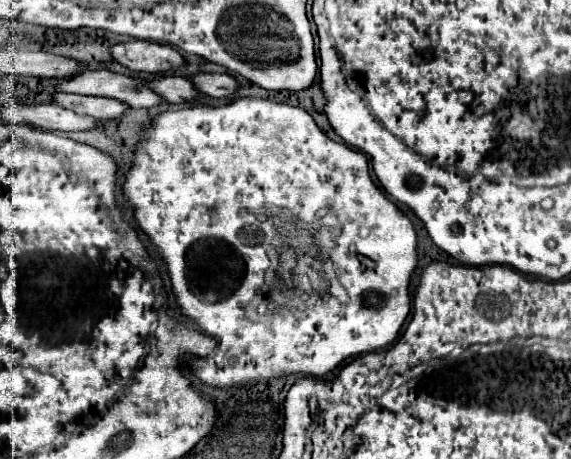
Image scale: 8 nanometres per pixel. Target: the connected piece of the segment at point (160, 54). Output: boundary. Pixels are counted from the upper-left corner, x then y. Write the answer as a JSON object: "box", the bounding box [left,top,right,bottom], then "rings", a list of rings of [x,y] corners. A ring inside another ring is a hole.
{"box":[112,40,186,74],"rings":[[[132,40],[126,44],[116,44],[112,48],[114,60],[128,66],[134,72],[150,72],[150,74],[164,74],[180,70],[186,60],[184,56],[174,50],[172,46],[148,42],[148,40]]]}

